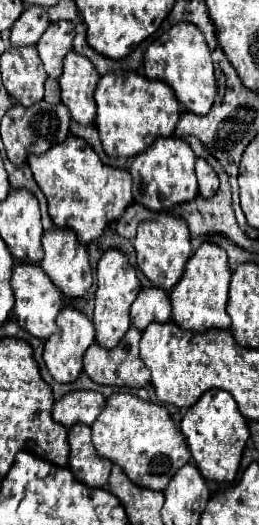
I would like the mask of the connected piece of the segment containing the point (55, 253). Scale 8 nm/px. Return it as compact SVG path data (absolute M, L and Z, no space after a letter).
M51 229L43 235L45 257L43 271L65 297L83 297L91 283L91 267L87 249L77 241L71 229Z

